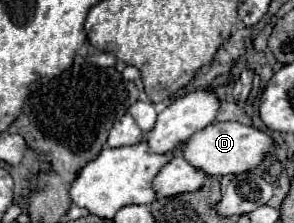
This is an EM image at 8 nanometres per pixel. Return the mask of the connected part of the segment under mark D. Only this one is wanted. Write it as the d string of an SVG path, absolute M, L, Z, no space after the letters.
M212 123L206 129L192 135L182 145L182 155L192 163L194 167L200 167L208 175L222 177L222 175L238 175L244 171L256 169L266 155L274 149L274 139L254 127L242 125L242 123Z

